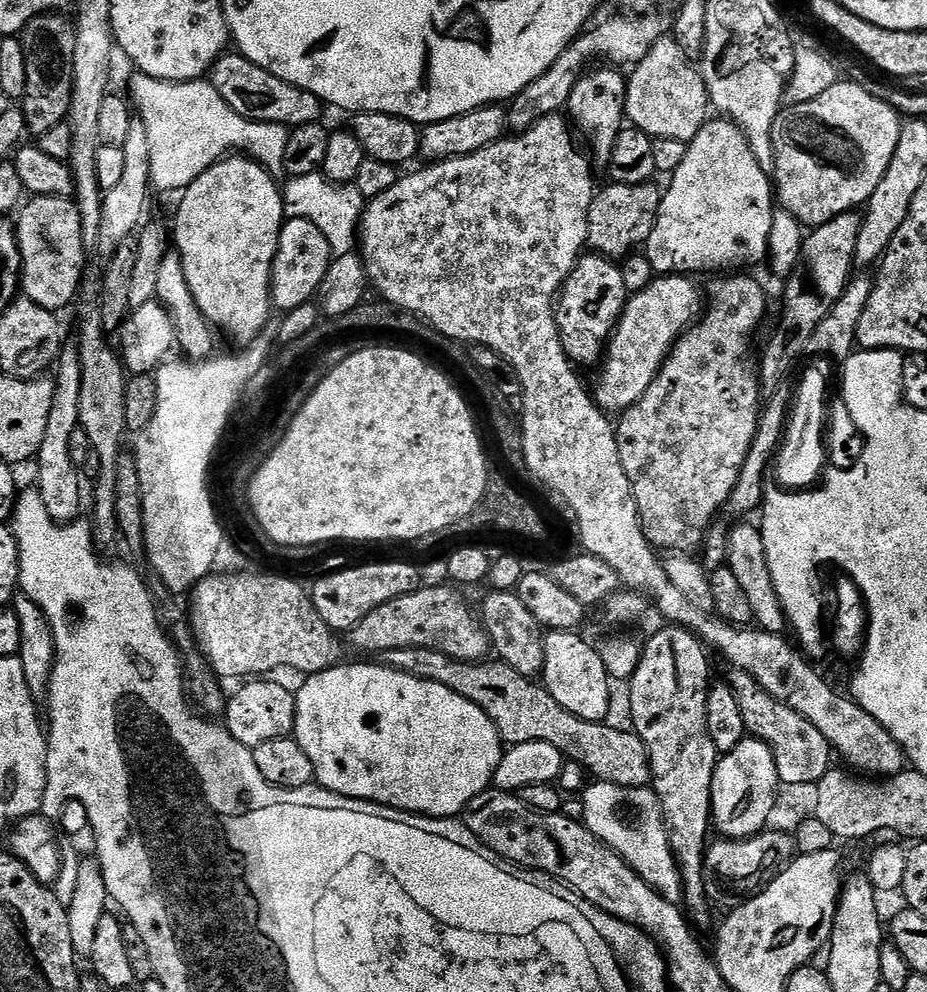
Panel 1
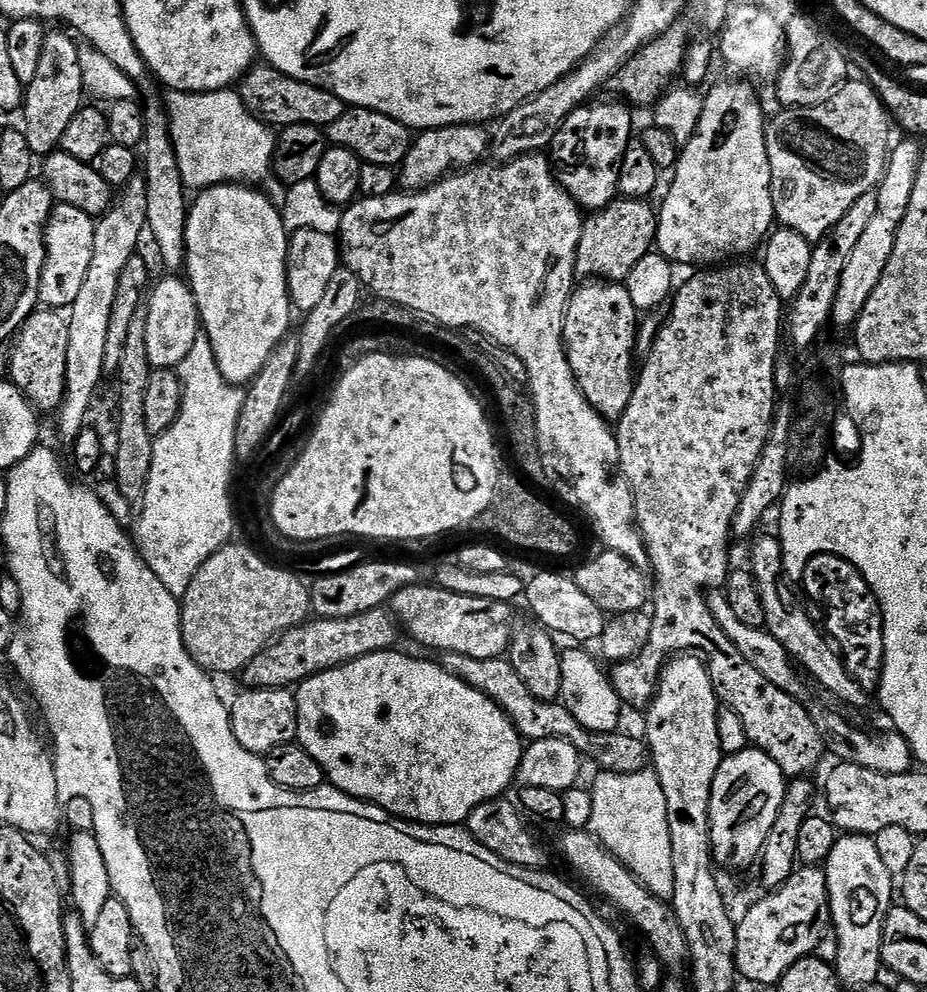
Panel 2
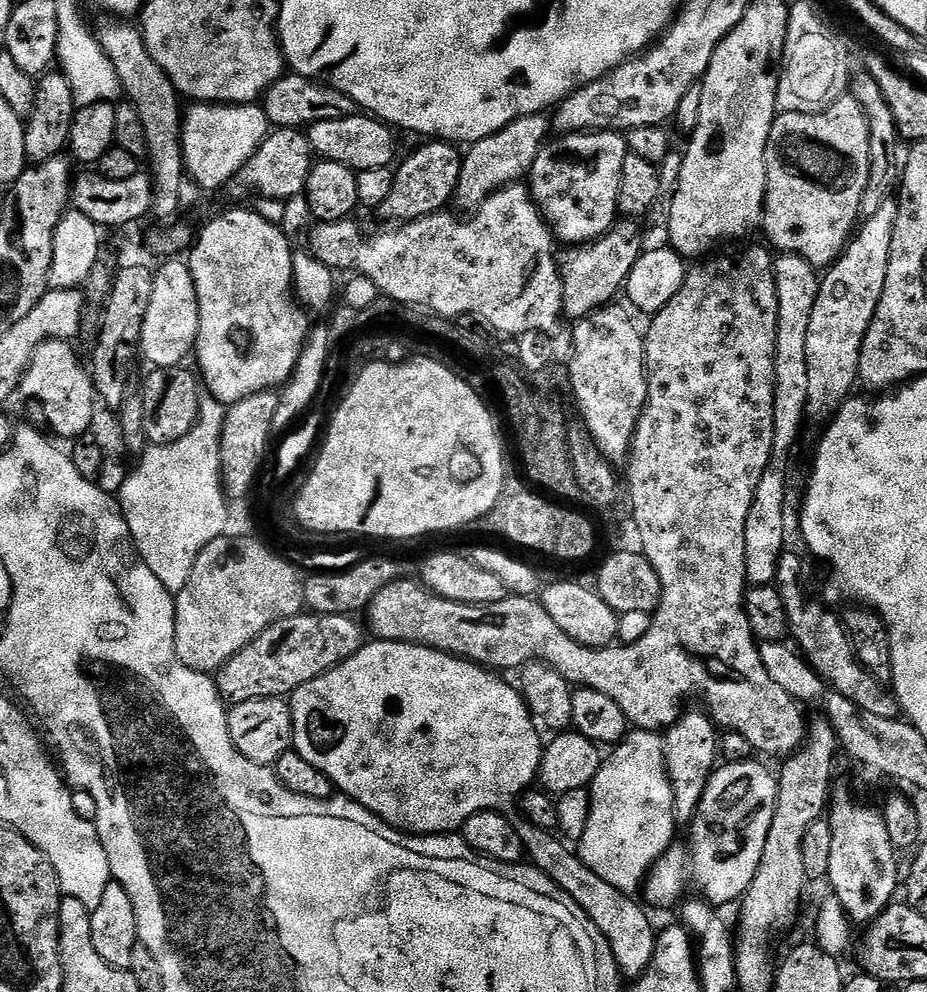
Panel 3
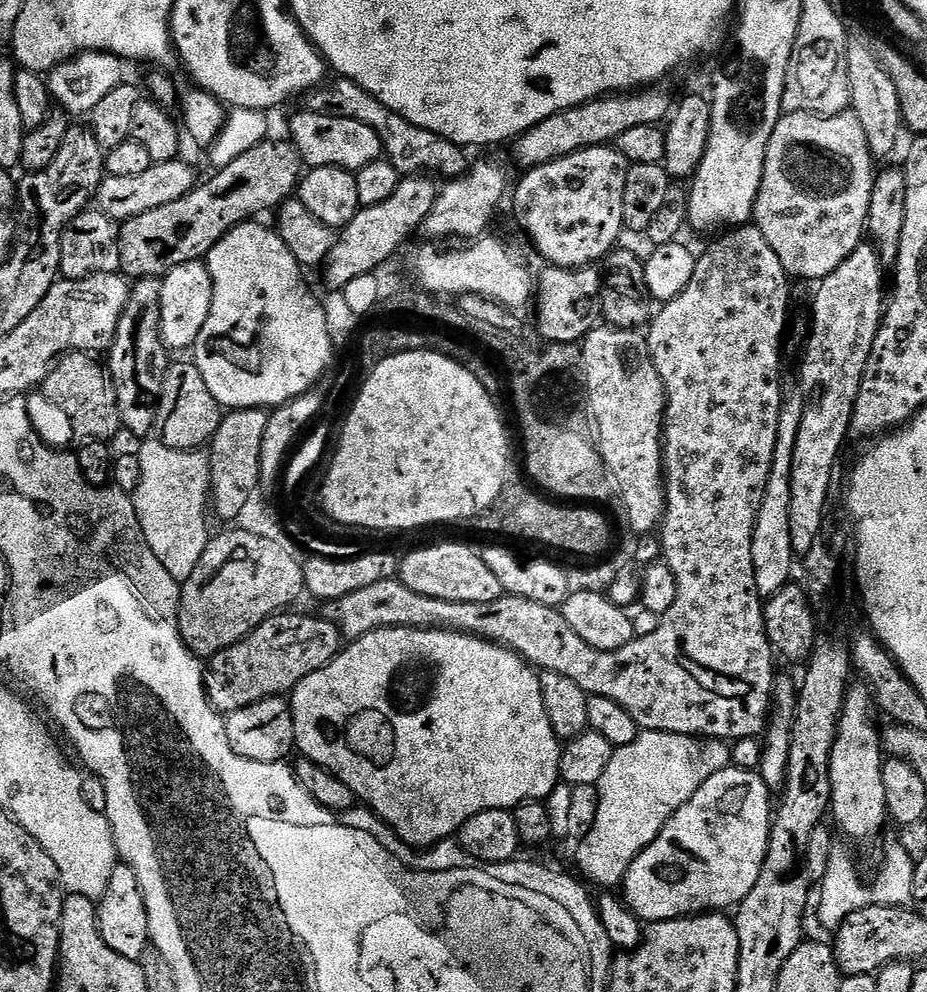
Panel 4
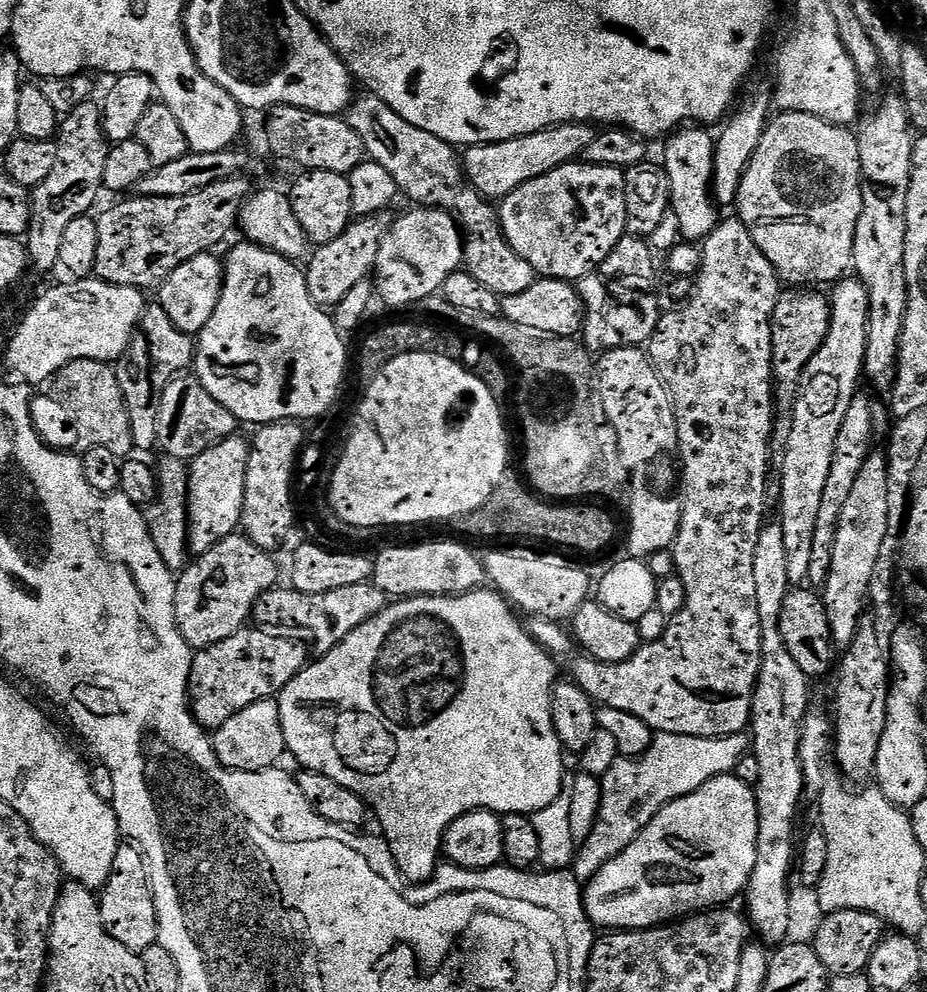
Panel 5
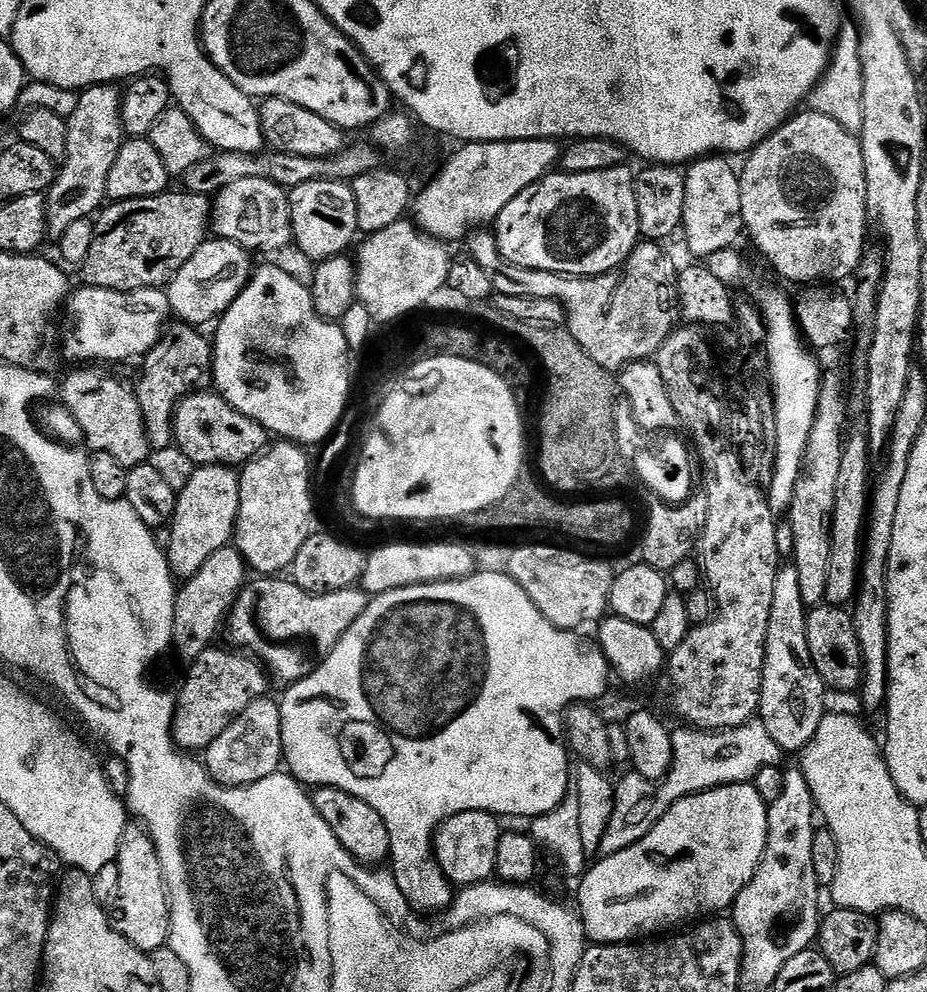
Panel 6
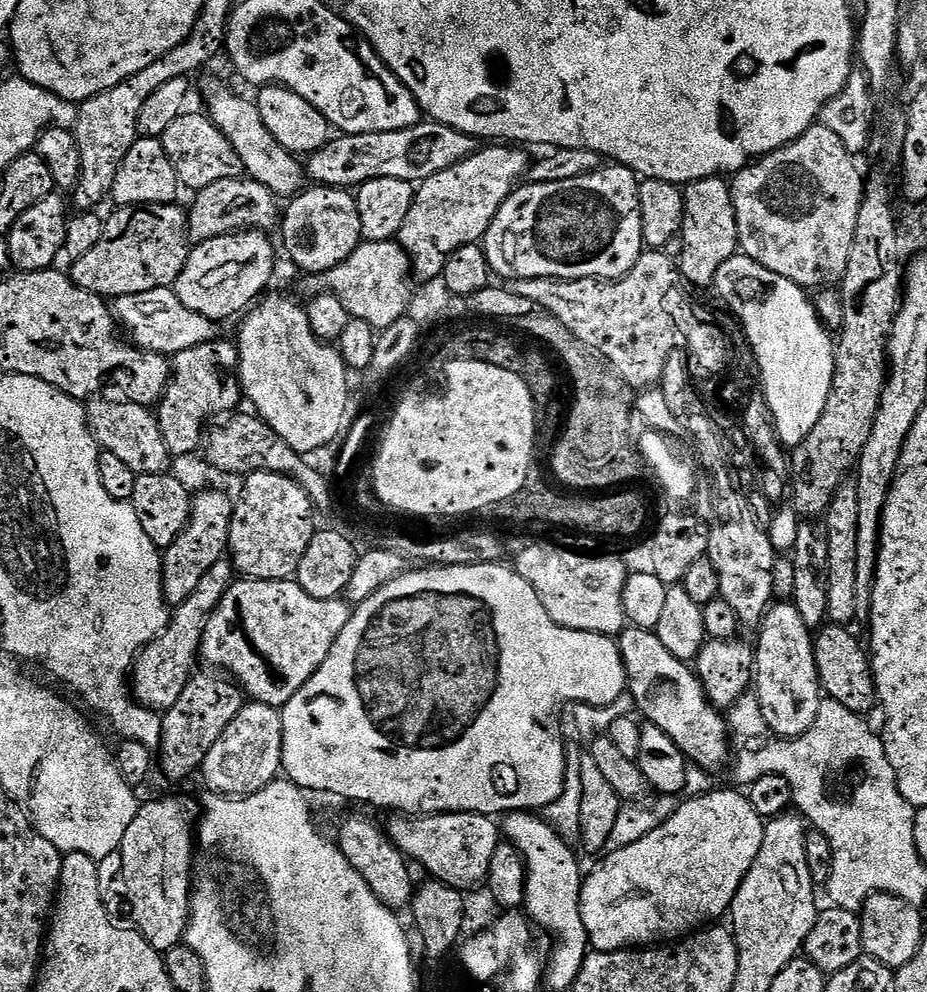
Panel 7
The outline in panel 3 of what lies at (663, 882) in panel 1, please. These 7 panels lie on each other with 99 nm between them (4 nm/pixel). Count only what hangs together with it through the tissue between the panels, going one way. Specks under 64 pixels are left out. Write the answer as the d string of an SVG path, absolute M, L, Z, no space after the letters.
M629 731L609 752L590 785L590 822L586 822L586 834L578 841L578 855L590 870L610 885L636 894L641 891L652 867L677 839L675 794L659 731Z

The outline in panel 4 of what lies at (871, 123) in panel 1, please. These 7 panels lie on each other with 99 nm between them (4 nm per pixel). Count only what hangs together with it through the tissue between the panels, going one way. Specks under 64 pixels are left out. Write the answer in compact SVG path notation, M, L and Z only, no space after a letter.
M811 112L781 115L766 146L762 182L756 205L752 207L752 220L762 238L766 238L770 250L778 254L778 262L782 262L789 277L822 281L834 274L834 270L838 270L838 266L842 266L845 258L865 239L871 191L869 181L864 181L860 171L869 160L869 151L853 115L822 116Z

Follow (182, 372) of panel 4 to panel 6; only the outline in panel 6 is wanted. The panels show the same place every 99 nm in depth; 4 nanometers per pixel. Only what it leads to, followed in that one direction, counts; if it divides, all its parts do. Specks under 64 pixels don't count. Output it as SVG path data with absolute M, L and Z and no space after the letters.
M212 390L193 392L184 397L176 408L172 419L172 439L175 447L180 447L180 452L188 460L193 460L193 465L227 464L229 466L243 466L249 460L255 460L270 443L270 434L258 422L254 422L246 414L234 410L224 400L224 397Z

